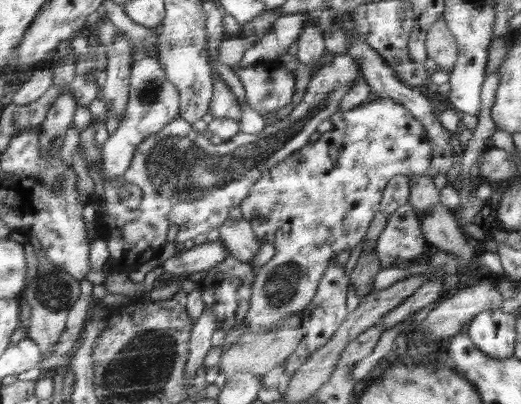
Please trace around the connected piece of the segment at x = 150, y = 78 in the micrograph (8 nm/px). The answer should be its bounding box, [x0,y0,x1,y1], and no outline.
[102,58,180,180]

